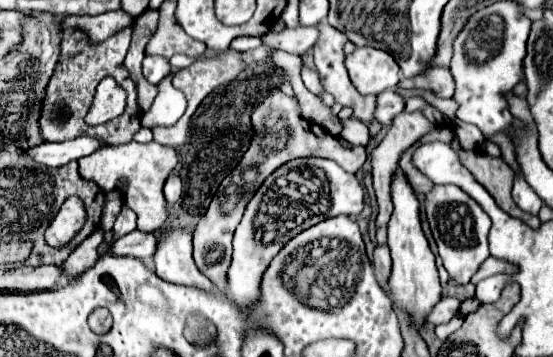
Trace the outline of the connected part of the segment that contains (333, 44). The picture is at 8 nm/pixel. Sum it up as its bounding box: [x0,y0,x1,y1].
[314,22,376,124]

